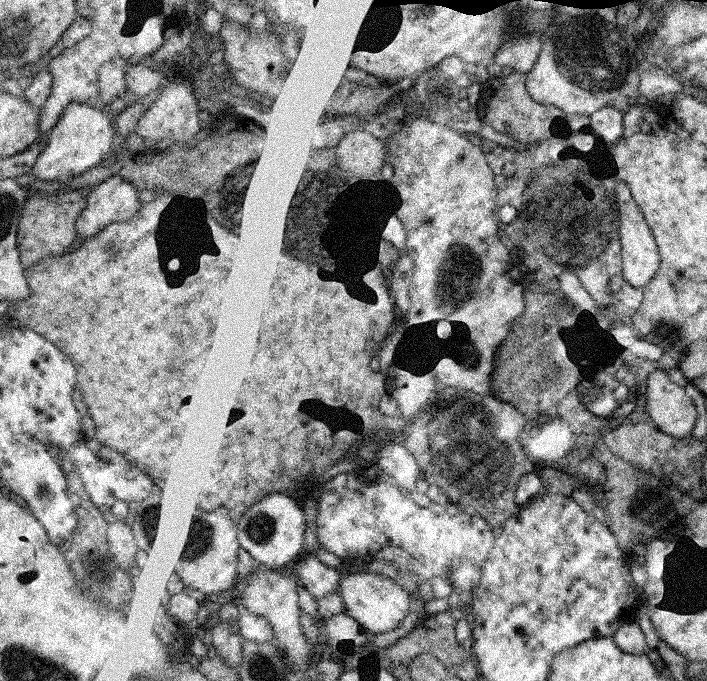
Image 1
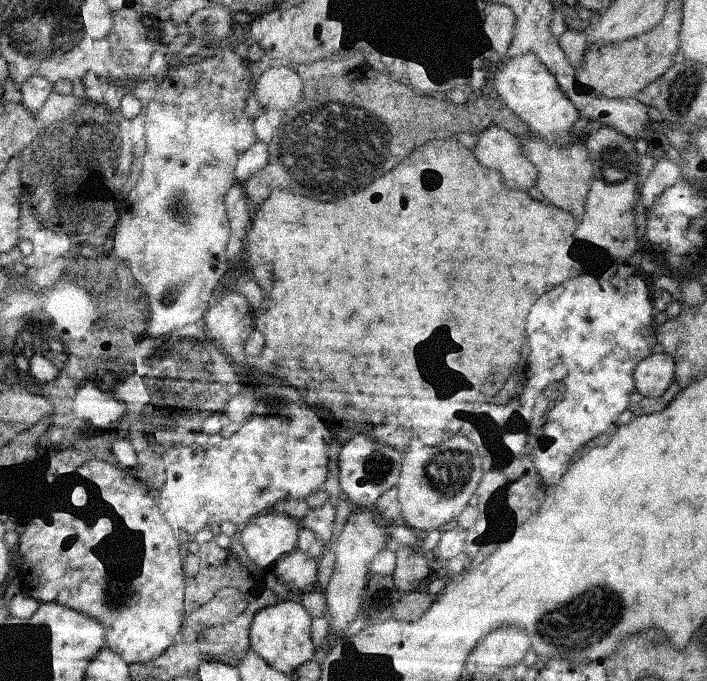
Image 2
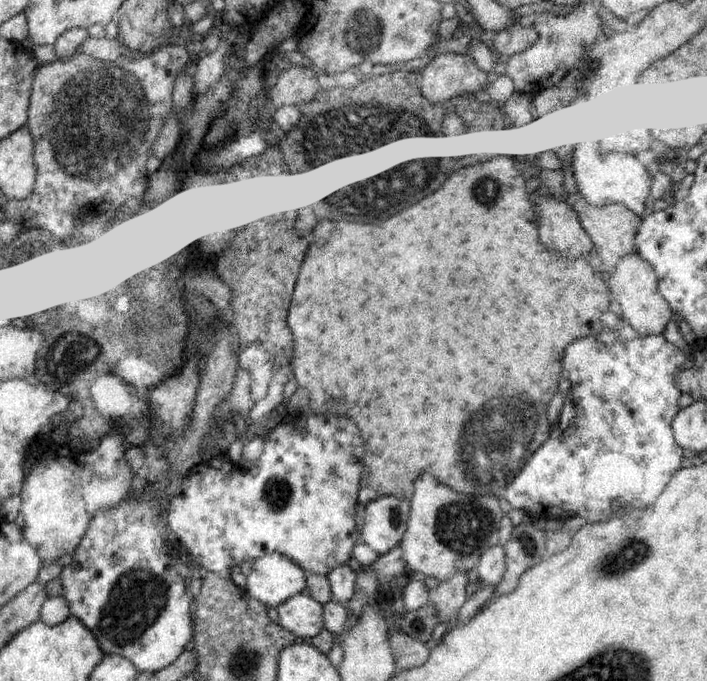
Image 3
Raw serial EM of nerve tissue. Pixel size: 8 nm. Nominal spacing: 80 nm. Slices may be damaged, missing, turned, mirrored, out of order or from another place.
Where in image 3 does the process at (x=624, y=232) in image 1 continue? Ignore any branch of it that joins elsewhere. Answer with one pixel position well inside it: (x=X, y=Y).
(x=14, y=166)

